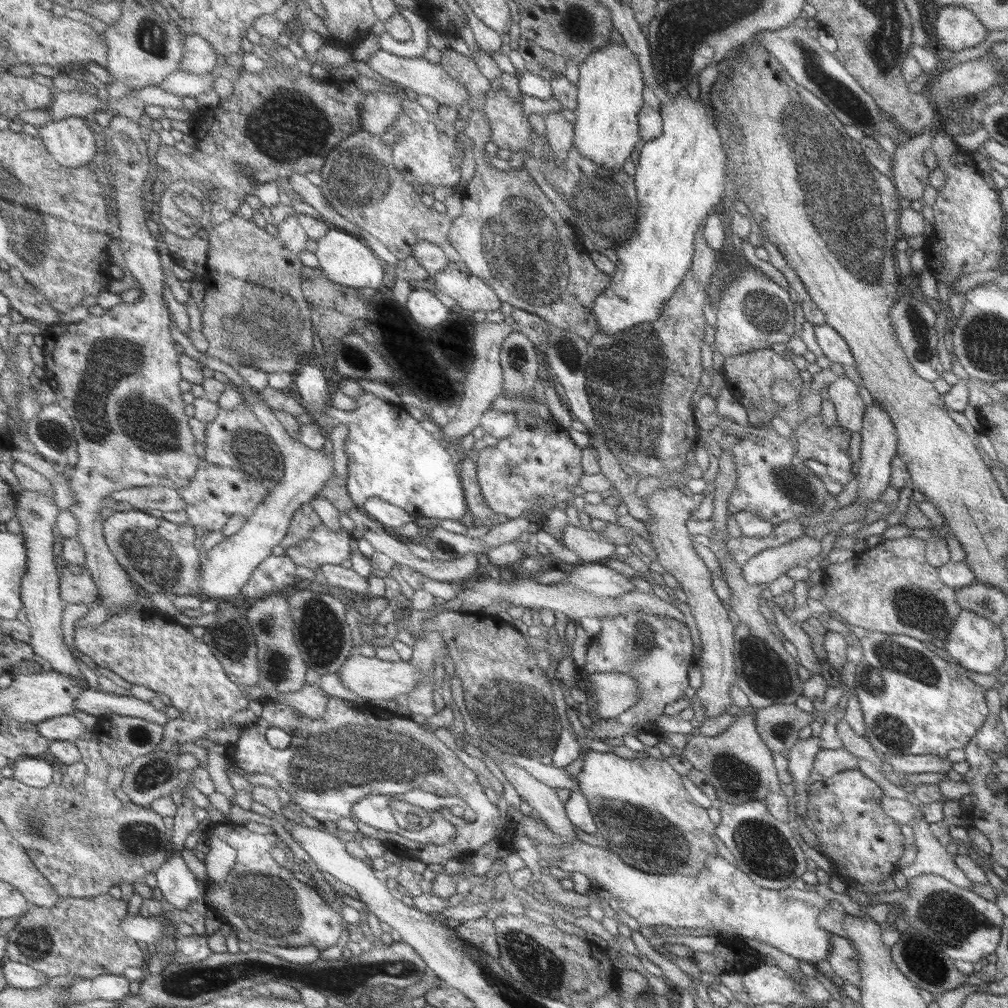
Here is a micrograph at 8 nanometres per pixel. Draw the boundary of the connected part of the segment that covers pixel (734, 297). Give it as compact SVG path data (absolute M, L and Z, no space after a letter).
M746 266L742 276L734 278L718 303L715 334L716 350L728 357L770 349L773 344L788 343L793 338L794 302L784 288L774 283L756 267Z

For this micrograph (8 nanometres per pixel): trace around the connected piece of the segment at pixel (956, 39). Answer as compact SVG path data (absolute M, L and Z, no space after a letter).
M944 6L929 29L934 31L938 44L950 52L980 44L988 36L986 26L968 8Z

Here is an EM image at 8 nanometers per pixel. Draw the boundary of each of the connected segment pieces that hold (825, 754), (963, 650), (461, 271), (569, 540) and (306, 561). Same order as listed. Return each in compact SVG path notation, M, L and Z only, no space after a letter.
M822 750L815 759L811 782L824 781L838 772L856 770L859 768L859 760L846 750Z
M966 609L958 613L943 643L946 648L946 651L942 651L945 658L957 662L964 670L978 674L996 674L1004 661L1004 638L1000 633L999 625L995 625L985 616Z
M451 262L447 270L434 277L436 286L445 294L455 298L457 305L473 312L498 312L502 300L480 277L473 276L462 262Z
M566 525L561 540L564 546L578 554L578 558L584 563L595 563L615 555L616 544L608 542L600 532L593 529L585 530L574 525Z
M318 527L308 539L286 550L298 566L306 566L319 574L324 564L342 564L352 556L352 533Z

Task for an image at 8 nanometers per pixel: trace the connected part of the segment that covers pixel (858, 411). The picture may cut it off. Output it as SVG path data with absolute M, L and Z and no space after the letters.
M838 377L827 386L824 395L832 401L837 424L851 432L861 430L866 406L858 395L860 387L848 377Z

